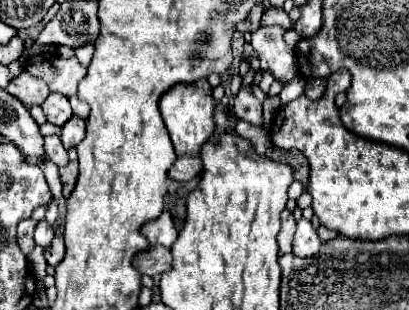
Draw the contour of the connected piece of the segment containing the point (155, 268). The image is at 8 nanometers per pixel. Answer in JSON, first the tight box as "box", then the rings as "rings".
{"box":[132,245,172,277],"rings":[[[152,245],[146,251],[138,253],[132,261],[132,265],[142,273],[142,275],[150,275],[150,277],[158,277],[164,271],[172,269],[172,257],[170,257],[170,249],[168,247],[160,247],[160,245]]]}

